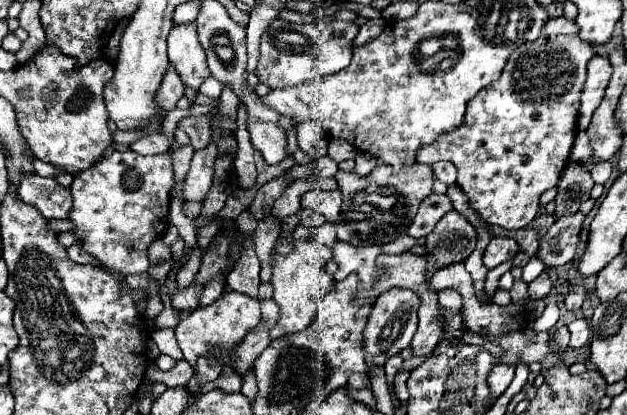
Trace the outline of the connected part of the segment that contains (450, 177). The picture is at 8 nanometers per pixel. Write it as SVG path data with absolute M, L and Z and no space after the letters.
M436 162L436 164L432 164L432 170L434 170L436 180L440 180L444 184L454 184L456 182L456 170L450 162Z

